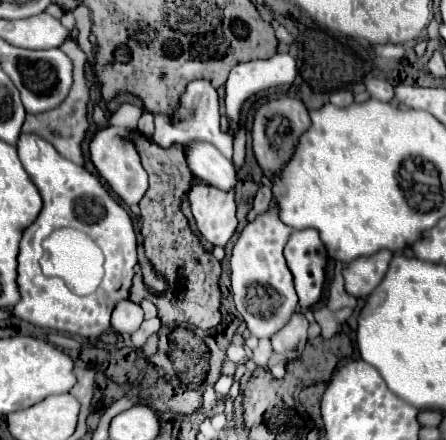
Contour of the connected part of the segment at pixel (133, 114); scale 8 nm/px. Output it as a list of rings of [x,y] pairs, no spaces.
[[[122,104],[118,112],[114,112],[110,118],[108,118],[108,124],[110,126],[136,126],[138,118],[142,116],[142,110],[132,106],[132,104]]]

